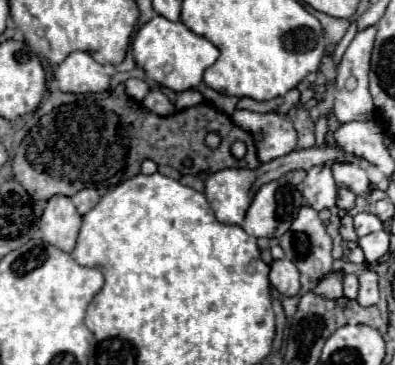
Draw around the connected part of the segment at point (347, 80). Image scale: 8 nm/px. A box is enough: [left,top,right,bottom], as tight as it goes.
[334,27,376,123]

